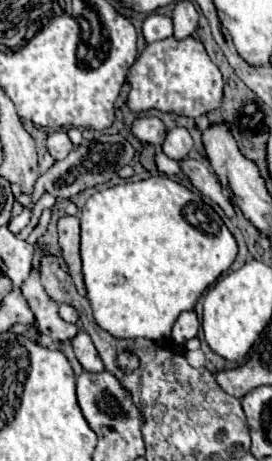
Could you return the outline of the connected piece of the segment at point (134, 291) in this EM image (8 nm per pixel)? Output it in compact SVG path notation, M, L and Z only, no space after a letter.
M152 176L148 180L140 180L140 182L126 182L126 184L118 184L106 190L98 190L94 192L88 202L82 208L82 216L80 216L80 228L82 228L82 270L84 270L84 282L86 282L86 290L88 290L88 300L96 318L96 324L100 328L104 328L106 332L110 332L116 338L148 338L148 340L160 340L160 338L168 338L170 330L176 322L176 318L186 312L186 310L194 310L200 294L216 282L216 278L220 274L224 274L236 254L238 254L238 246L234 236L230 234L230 230L226 228L226 224L222 222L222 218L212 210L212 206L208 206L198 194L194 194L192 190L188 190L186 186L182 186L180 182L168 178L168 176Z

